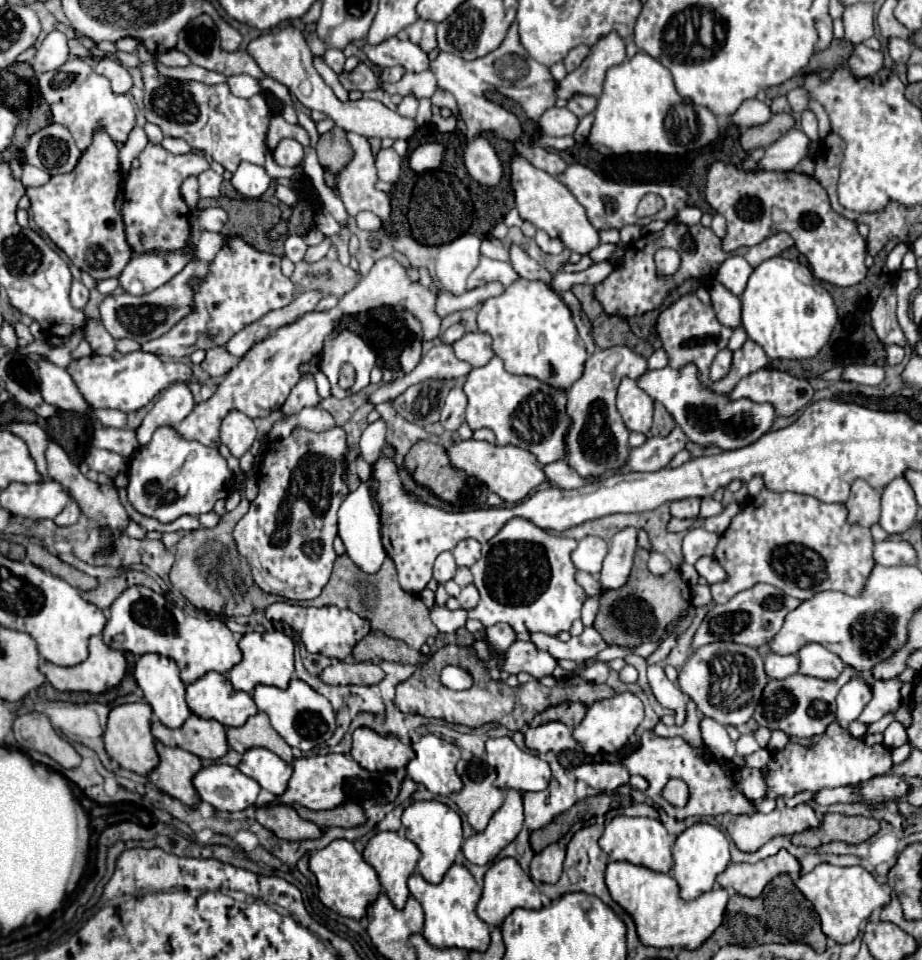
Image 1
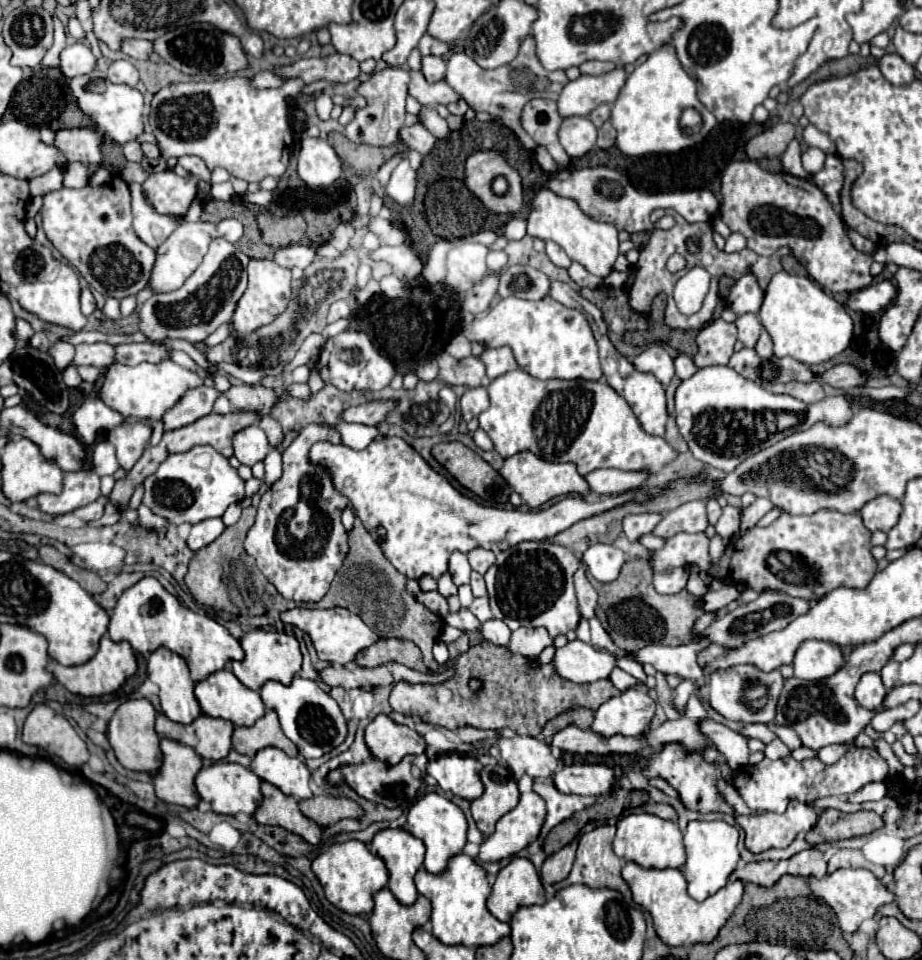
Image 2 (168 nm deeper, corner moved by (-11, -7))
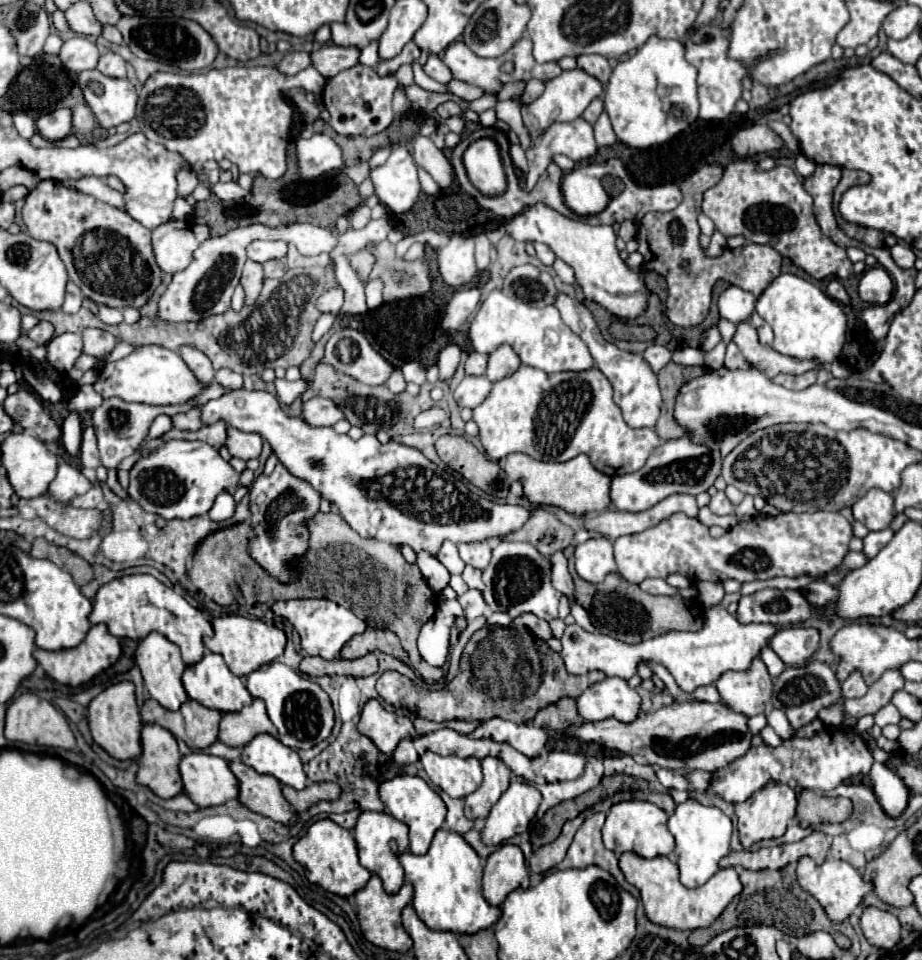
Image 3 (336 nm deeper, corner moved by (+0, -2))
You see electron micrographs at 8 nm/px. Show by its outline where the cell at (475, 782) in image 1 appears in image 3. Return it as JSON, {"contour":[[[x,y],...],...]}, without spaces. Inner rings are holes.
{"contour":[[[485,757],[481,761],[481,767],[483,767],[481,787],[475,793],[465,797],[465,817],[471,821],[485,819],[489,815],[491,807],[505,793],[511,779],[511,771],[505,767],[501,759]]]}

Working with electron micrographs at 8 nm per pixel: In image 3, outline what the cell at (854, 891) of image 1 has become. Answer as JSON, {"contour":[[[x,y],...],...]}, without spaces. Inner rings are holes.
{"contour":[[[803,857],[797,865],[797,881],[805,891],[809,891],[821,903],[821,907],[825,909],[825,913],[835,925],[847,921],[847,917],[863,901],[863,897],[869,891],[873,891],[873,885],[865,883],[861,873],[853,865],[849,865],[847,861],[835,861],[835,859],[825,859],[823,865],[815,865],[811,857]]]}

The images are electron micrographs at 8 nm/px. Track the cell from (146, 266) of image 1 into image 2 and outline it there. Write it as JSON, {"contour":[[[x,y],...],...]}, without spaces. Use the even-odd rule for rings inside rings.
{"contour":[[[234,218],[230,220],[222,220],[218,224],[212,222],[184,222],[174,234],[172,238],[168,238],[158,250],[156,250],[156,264],[154,264],[154,272],[152,272],[152,282],[150,288],[152,292],[172,292],[178,290],[186,278],[200,266],[204,254],[208,252],[208,244],[214,238],[224,238],[228,242],[238,242],[242,236],[242,224]]]}

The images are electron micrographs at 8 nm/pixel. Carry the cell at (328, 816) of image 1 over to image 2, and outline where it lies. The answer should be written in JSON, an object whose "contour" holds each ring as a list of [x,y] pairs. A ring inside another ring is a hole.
{"contour":[[[312,796],[298,802],[304,816],[312,818],[320,826],[336,824],[342,818],[360,818],[362,808],[350,800],[350,798],[338,798],[338,796]]]}

